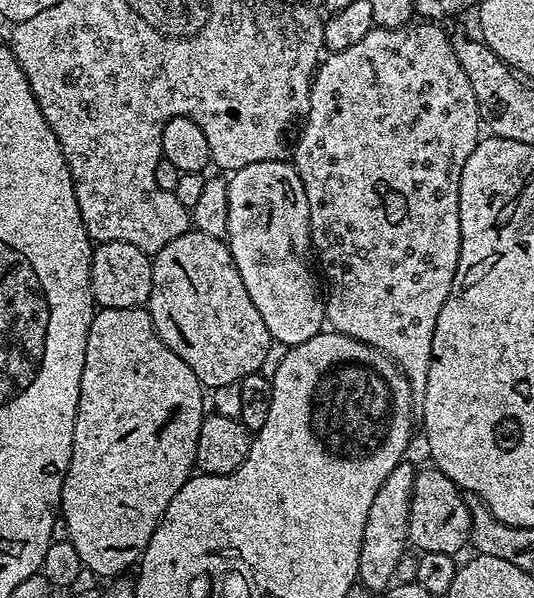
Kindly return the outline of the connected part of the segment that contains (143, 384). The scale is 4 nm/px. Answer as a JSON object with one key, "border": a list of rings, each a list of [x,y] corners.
{"border":[[[141,306],[132,308],[99,309],[95,313],[92,324],[88,328],[88,344],[84,352],[84,372],[80,376],[80,404],[76,412],[76,428],[72,440],[72,460],[68,464],[66,479],[62,482],[62,508],[60,517],[68,522],[70,543],[76,548],[83,567],[98,574],[99,579],[110,580],[122,576],[126,569],[133,567],[141,559],[168,504],[172,504],[172,496],[184,488],[186,481],[196,470],[196,440],[200,436],[200,424],[204,417],[204,387],[201,380],[160,340],[156,328],[150,319],[149,309]]]}

